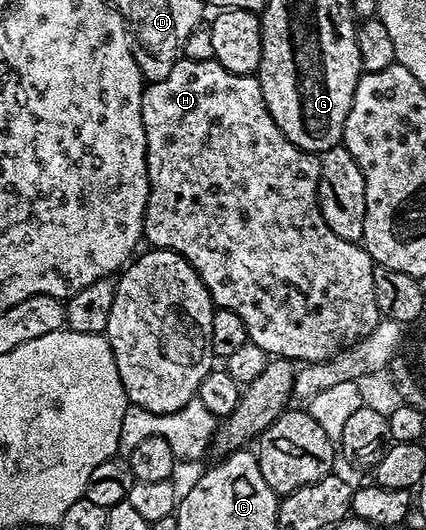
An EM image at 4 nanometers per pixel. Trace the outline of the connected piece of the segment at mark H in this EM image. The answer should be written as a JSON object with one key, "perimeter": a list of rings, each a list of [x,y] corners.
{"perimeter":[[[178,59],[167,76],[158,81],[150,81],[142,88],[141,114],[145,128],[145,154],[149,176],[144,240],[150,241],[148,244],[154,249],[170,249],[183,259],[187,259],[187,263],[191,263],[191,267],[207,287],[214,306],[235,311],[235,315],[243,319],[249,341],[255,343],[255,347],[263,347],[263,351],[267,351],[270,358],[294,363],[329,361],[341,350],[364,339],[380,323],[382,316],[375,303],[375,275],[373,274],[375,262],[365,250],[364,244],[339,239],[339,235],[335,235],[335,231],[327,227],[317,198],[317,184],[321,170],[320,156],[306,153],[304,149],[287,140],[283,131],[279,131],[275,119],[271,119],[271,111],[267,111],[267,103],[263,103],[263,91],[259,87],[256,76],[248,73],[232,73],[215,60]]]}

